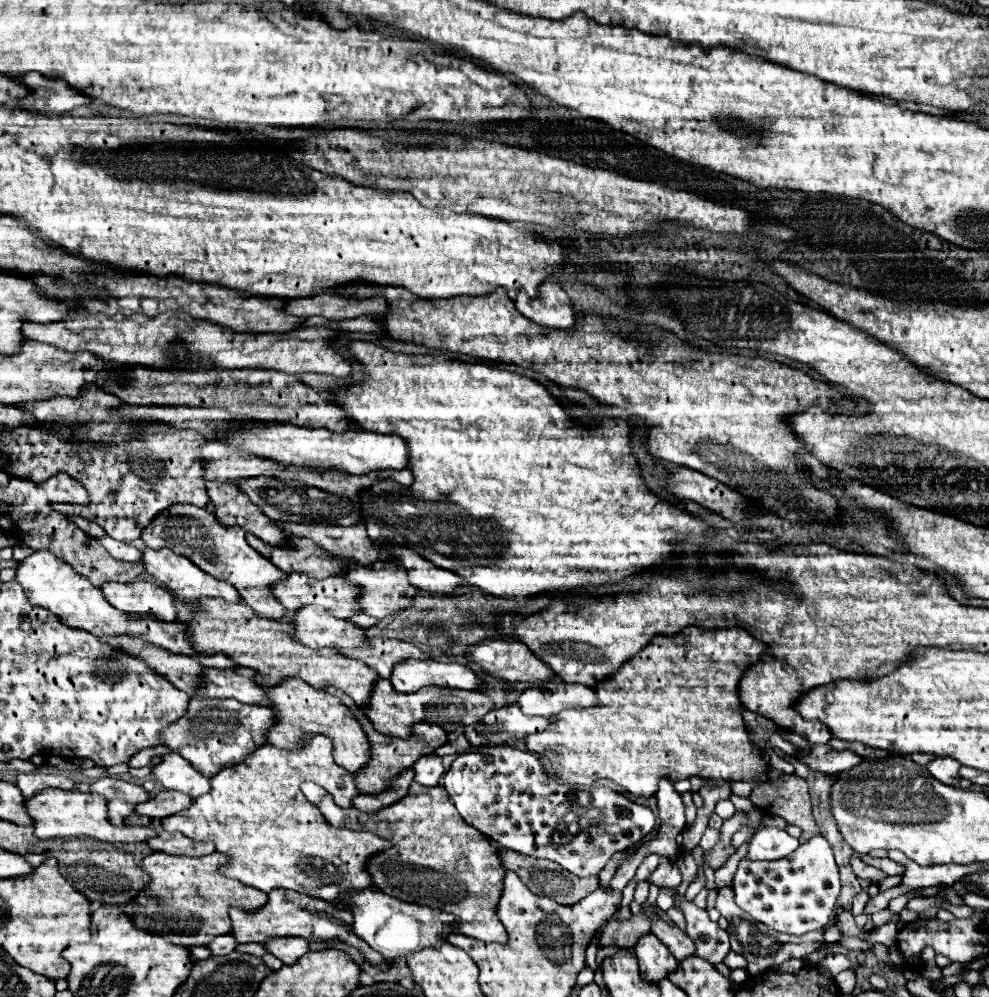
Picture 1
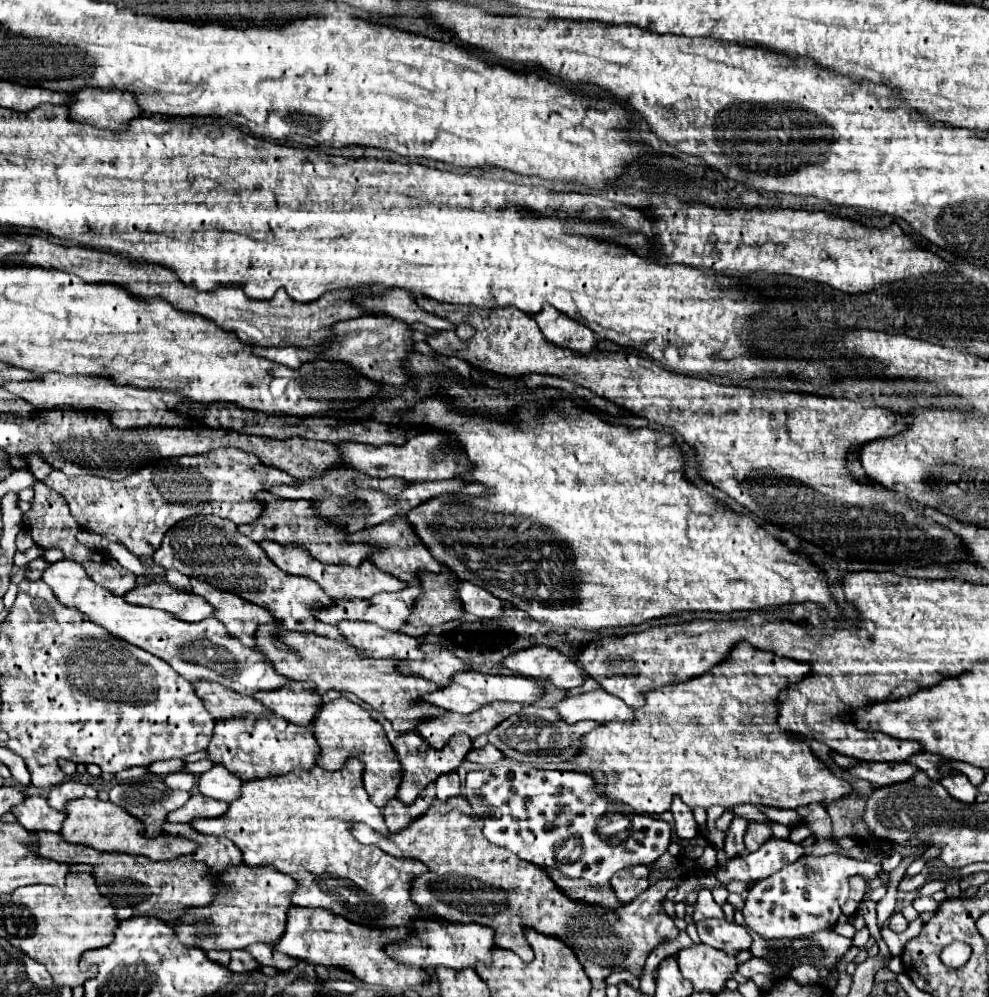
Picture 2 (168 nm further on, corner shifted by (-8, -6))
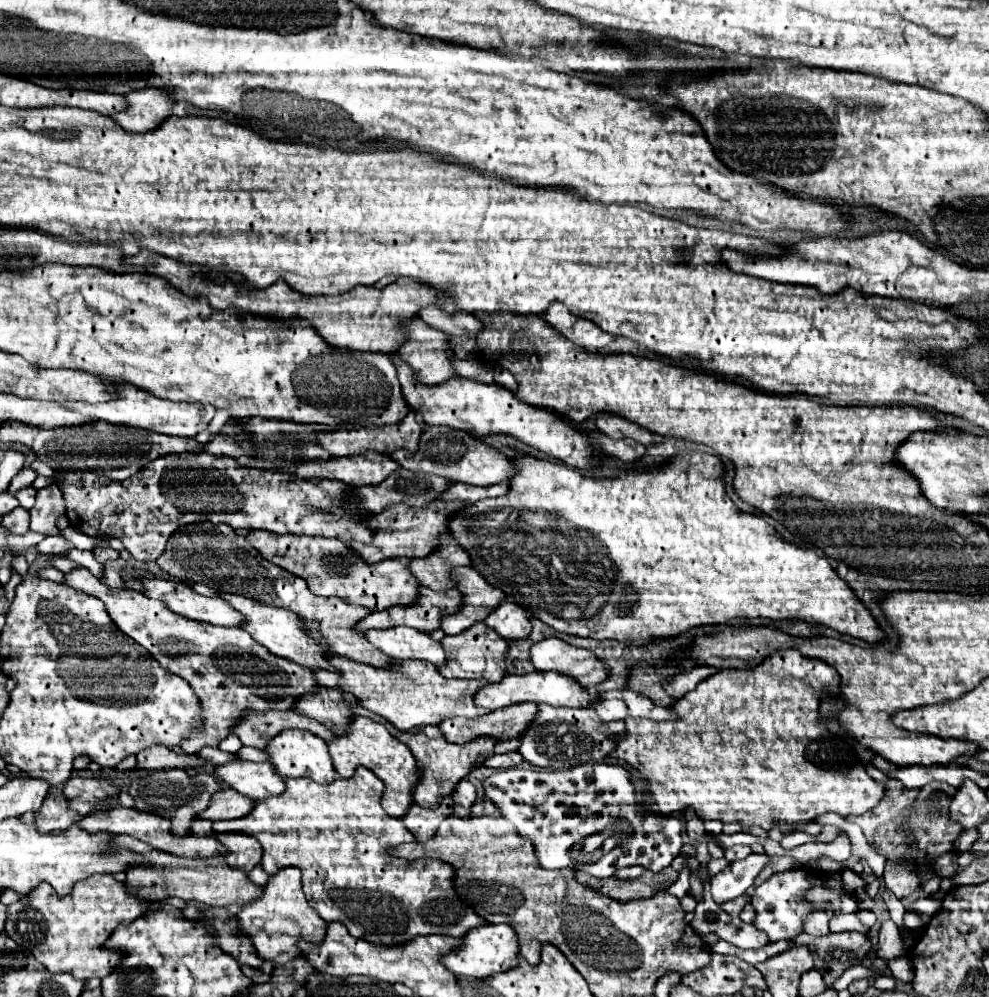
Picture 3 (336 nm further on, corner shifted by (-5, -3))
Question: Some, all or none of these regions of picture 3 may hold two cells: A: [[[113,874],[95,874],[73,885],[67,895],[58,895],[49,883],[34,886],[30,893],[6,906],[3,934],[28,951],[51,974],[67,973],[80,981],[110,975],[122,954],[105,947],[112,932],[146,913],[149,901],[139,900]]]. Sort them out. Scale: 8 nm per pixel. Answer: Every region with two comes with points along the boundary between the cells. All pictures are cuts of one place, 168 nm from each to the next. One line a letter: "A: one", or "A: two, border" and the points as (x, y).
A: one

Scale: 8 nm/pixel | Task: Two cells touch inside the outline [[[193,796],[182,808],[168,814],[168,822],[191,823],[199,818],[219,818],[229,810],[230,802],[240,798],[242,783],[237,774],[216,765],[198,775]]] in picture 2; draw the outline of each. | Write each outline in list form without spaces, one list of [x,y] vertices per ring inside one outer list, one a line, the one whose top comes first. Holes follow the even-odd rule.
[[[216,765],[198,775],[197,791],[206,798],[222,802],[233,802],[240,798],[242,783],[237,774],[230,773],[223,765]]]
[[[193,790],[193,796],[182,808],[178,808],[168,814],[168,822],[191,823],[199,818],[219,818],[229,810],[230,802],[222,802],[214,798],[206,798]]]

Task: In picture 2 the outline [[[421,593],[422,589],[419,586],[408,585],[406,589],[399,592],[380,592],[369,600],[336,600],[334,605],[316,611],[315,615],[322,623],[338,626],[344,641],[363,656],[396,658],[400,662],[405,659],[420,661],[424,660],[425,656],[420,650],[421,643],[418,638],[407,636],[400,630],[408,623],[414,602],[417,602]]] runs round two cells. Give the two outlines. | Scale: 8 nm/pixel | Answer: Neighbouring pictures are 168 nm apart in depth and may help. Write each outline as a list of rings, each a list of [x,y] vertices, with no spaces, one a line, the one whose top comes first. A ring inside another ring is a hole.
[[[408,585],[406,589],[399,592],[380,592],[380,594],[376,594],[376,596],[369,600],[336,600],[334,605],[316,611],[315,615],[322,623],[332,624],[333,626],[338,626],[339,623],[344,621],[353,621],[373,623],[387,630],[400,631],[408,623],[410,615],[412,615],[414,602],[417,602],[421,593],[422,589],[419,586]]]
[[[344,621],[338,624],[347,644],[361,655],[371,658],[396,658],[420,661],[425,656],[420,650],[418,638],[405,632],[391,631],[373,623]]]

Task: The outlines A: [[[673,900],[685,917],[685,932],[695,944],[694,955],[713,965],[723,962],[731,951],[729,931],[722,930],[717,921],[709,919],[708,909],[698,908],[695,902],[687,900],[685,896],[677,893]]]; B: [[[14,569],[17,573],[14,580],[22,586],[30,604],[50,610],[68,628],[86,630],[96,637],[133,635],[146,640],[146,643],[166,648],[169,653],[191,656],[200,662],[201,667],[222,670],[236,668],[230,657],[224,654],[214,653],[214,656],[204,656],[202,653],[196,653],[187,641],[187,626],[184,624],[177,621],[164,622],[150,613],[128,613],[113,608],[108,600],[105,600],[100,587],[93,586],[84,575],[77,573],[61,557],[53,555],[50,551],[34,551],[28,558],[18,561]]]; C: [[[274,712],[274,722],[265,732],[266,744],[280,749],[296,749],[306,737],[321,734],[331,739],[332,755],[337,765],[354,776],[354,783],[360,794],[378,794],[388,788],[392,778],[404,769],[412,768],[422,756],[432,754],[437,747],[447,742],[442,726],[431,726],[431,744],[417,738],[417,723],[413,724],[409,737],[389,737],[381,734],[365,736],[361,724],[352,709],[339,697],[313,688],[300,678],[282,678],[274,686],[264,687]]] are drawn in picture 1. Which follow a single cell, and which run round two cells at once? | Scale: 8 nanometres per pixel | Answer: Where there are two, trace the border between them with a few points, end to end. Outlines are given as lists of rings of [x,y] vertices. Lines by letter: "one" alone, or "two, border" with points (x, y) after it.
A: one
B: one
C: two, border (368, 740), (367, 761), (352, 775)

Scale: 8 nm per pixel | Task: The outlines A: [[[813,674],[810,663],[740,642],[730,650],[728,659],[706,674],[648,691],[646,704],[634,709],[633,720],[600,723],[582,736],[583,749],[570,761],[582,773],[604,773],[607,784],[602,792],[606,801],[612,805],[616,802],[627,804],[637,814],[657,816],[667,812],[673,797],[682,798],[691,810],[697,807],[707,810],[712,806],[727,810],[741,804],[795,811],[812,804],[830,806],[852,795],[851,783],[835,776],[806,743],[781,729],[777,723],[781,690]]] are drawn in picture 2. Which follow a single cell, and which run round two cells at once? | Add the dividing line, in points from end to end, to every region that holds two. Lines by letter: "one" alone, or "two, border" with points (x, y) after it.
A: one

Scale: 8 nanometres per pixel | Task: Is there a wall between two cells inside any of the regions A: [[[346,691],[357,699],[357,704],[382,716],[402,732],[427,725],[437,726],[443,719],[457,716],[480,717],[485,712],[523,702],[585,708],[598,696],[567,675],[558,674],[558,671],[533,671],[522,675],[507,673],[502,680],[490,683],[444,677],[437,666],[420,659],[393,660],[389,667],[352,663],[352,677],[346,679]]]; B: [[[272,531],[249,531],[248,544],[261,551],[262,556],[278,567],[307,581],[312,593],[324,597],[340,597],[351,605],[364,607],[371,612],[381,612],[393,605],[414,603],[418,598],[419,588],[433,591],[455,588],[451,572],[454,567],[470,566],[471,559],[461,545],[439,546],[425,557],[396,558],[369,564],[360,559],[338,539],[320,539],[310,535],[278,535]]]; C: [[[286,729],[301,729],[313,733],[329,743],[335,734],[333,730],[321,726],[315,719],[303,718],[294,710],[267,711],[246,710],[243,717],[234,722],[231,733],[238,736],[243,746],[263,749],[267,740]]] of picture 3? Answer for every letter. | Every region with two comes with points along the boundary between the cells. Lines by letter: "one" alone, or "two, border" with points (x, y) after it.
A: two, border (487, 684), (481, 685), (472, 695), (472, 701), (485, 711)
B: two, border (409, 559), (409, 571), (420, 586)
C: one

